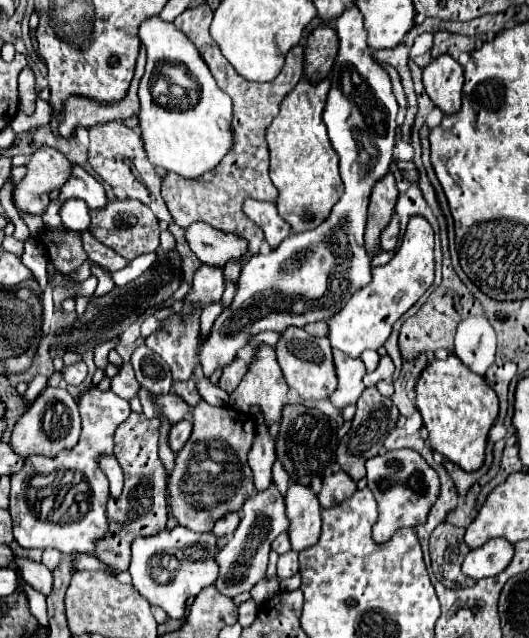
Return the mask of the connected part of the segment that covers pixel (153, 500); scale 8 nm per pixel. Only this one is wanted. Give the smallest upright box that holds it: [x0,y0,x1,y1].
[95,413,167,575]

